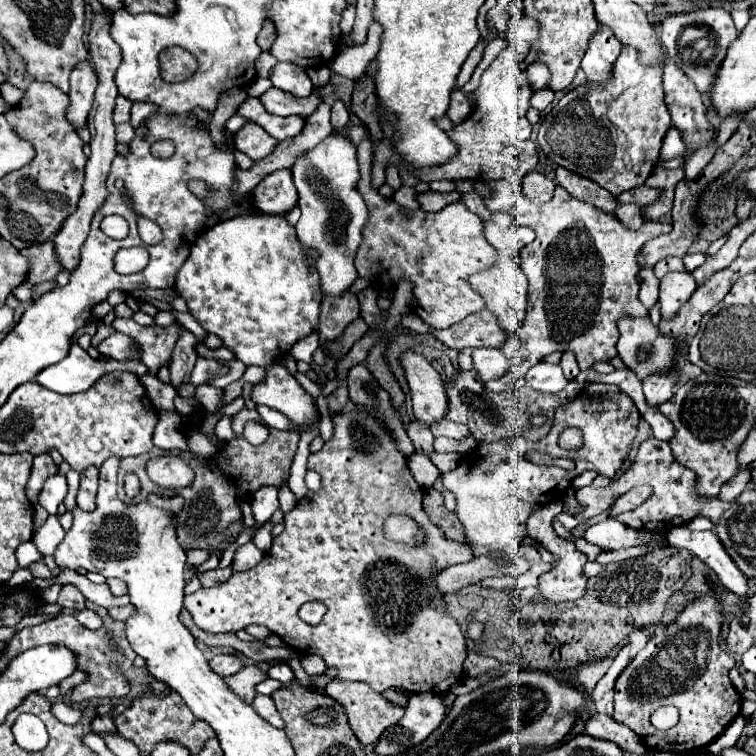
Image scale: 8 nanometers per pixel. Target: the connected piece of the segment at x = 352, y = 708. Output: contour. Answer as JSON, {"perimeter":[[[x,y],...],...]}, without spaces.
{"perimeter":[[[332,680],[326,686],[326,694],[332,696],[338,704],[344,706],[346,716],[348,716],[348,724],[350,730],[354,732],[354,736],[360,740],[362,746],[376,746],[380,734],[390,728],[392,724],[396,724],[402,716],[404,710],[402,708],[394,708],[394,704],[388,704],[388,700],[384,700],[382,694],[372,692],[372,688],[368,688],[368,684],[364,682],[346,682],[346,680]]]}

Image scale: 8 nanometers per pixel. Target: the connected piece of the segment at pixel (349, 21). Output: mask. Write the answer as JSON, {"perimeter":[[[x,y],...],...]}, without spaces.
{"perimeter":[[[348,6],[344,12],[342,12],[342,20],[340,20],[340,30],[344,34],[348,34],[352,30],[352,24],[354,24],[354,16],[356,16],[356,8],[354,6]]]}

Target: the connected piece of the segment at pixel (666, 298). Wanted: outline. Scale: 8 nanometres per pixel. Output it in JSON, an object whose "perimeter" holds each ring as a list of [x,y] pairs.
{"perimeter":[[[670,272],[660,280],[660,306],[662,306],[662,318],[672,318],[674,312],[678,312],[680,304],[692,296],[696,290],[696,280],[688,272]]]}

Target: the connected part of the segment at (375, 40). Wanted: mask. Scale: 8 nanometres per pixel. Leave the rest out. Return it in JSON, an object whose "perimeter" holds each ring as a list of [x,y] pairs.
{"perimeter":[[[372,22],[368,28],[368,40],[362,46],[356,48],[338,48],[336,56],[332,58],[332,62],[328,64],[328,68],[348,80],[358,80],[362,76],[362,72],[366,70],[366,66],[372,62],[372,58],[378,52],[380,46],[380,36],[382,36],[382,28],[380,24]]]}

